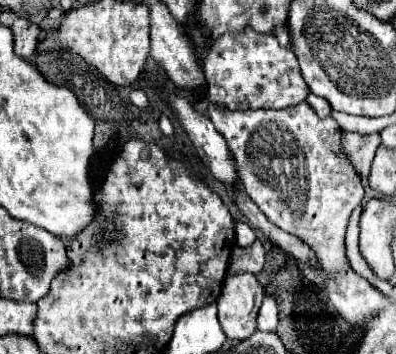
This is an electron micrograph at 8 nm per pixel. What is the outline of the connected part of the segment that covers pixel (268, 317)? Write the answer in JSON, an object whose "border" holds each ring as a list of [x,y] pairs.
{"border":[[[265,296],[261,310],[259,310],[259,318],[257,318],[257,328],[263,332],[275,332],[277,324],[279,324],[277,302],[273,296]]]}

